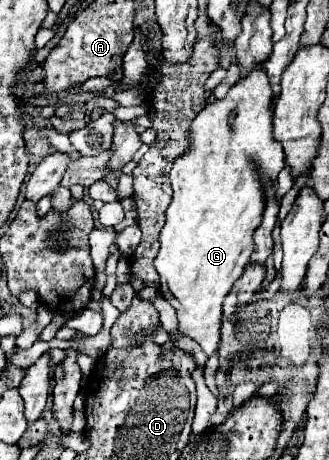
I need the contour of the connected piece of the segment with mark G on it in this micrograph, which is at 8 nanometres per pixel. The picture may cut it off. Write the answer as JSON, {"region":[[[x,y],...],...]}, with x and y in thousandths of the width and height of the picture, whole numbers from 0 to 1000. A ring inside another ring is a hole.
{"region":[[[796,150],[766,154],[754,172],[723,176],[681,215],[632,224],[584,263],[571,307],[584,311],[584,324],[559,341],[535,346],[517,372],[529,428],[505,459],[505,489],[486,502],[486,546],[468,563],[468,580],[486,598],[492,646],[535,672],[541,720],[517,724],[517,737],[541,741],[541,728],[578,733],[608,746],[632,772],[644,772],[669,746],[675,654],[699,637],[711,611],[736,598],[742,576],[760,567],[772,537],[766,511],[802,463],[796,380],[833,398],[845,376],[863,367],[857,320],[827,302],[827,198],[809,159]],[[705,237],[717,237],[717,259],[699,276],[693,254]]]}

